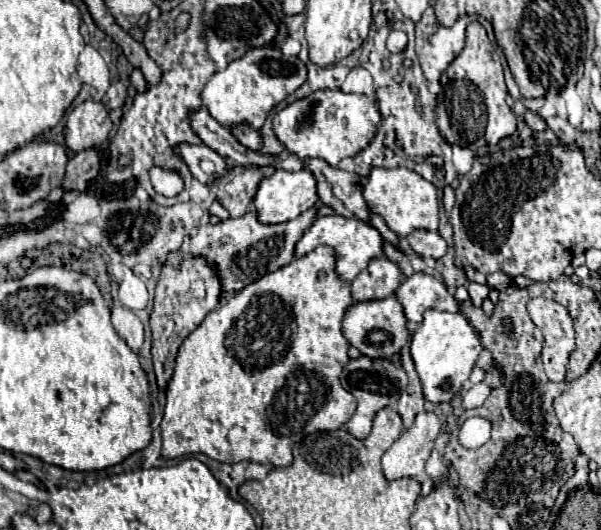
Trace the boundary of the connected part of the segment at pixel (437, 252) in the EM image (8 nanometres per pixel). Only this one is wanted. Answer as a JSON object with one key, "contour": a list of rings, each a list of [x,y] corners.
{"contour":[[[415,231],[407,237],[407,243],[419,257],[439,259],[447,251],[447,243],[439,237],[439,233],[433,231]]]}

